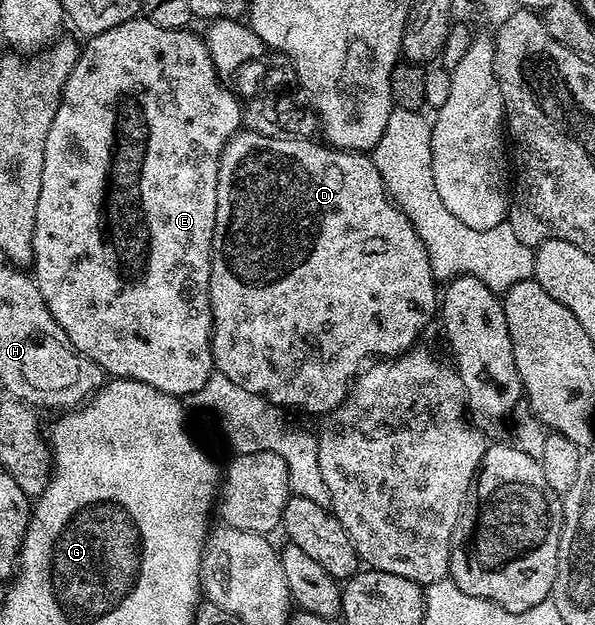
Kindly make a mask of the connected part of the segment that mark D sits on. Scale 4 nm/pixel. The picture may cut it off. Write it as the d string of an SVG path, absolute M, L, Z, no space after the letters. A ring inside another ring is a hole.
M241 129L225 145L217 173L217 221L211 246L209 301L215 371L225 373L225 377L241 385L241 389L249 389L249 393L257 393L281 408L304 407L309 414L322 417L345 401L349 384L360 370L359 362L362 359L403 355L420 342L419 334L430 325L434 315L436 318L441 295L438 290L435 292L437 280L429 265L429 253L409 217L388 195L381 181L381 173L377 173L374 158L361 151L340 151L338 147L315 142L311 139L284 139Z

